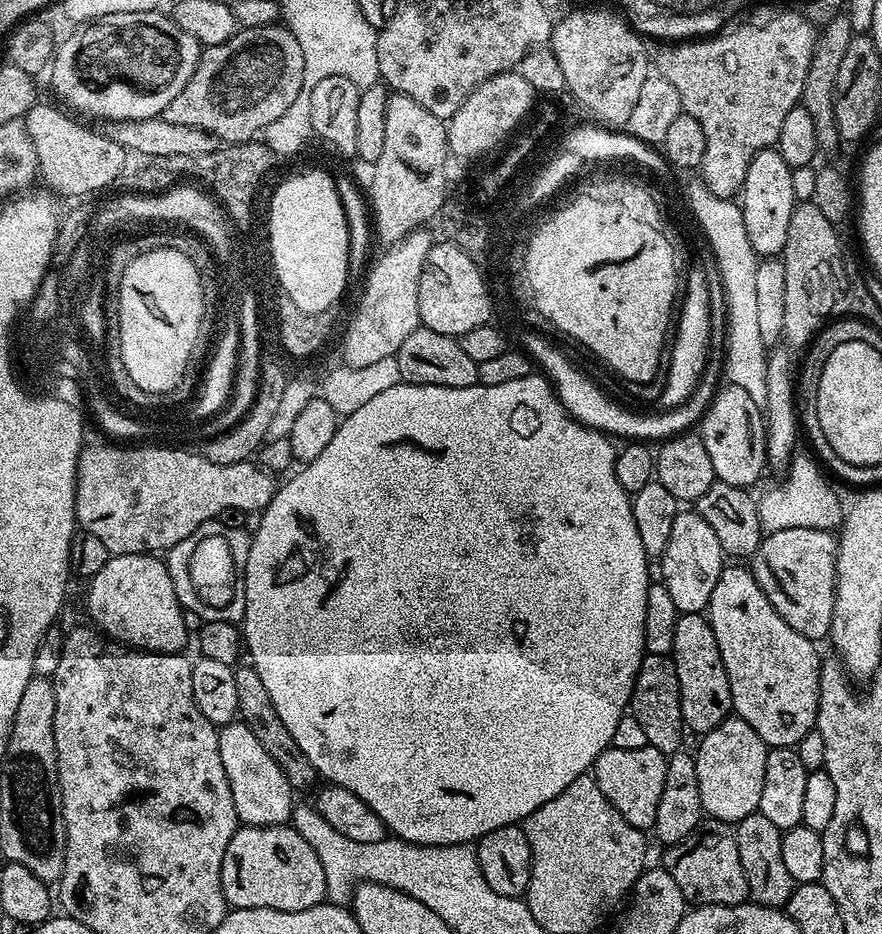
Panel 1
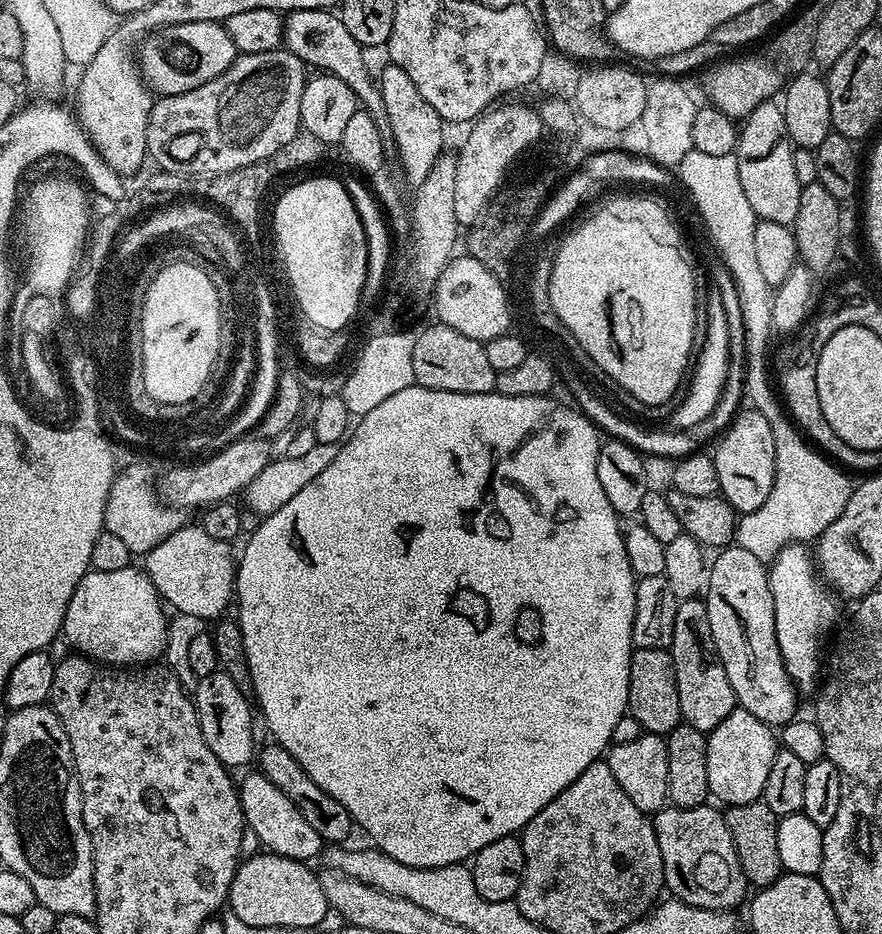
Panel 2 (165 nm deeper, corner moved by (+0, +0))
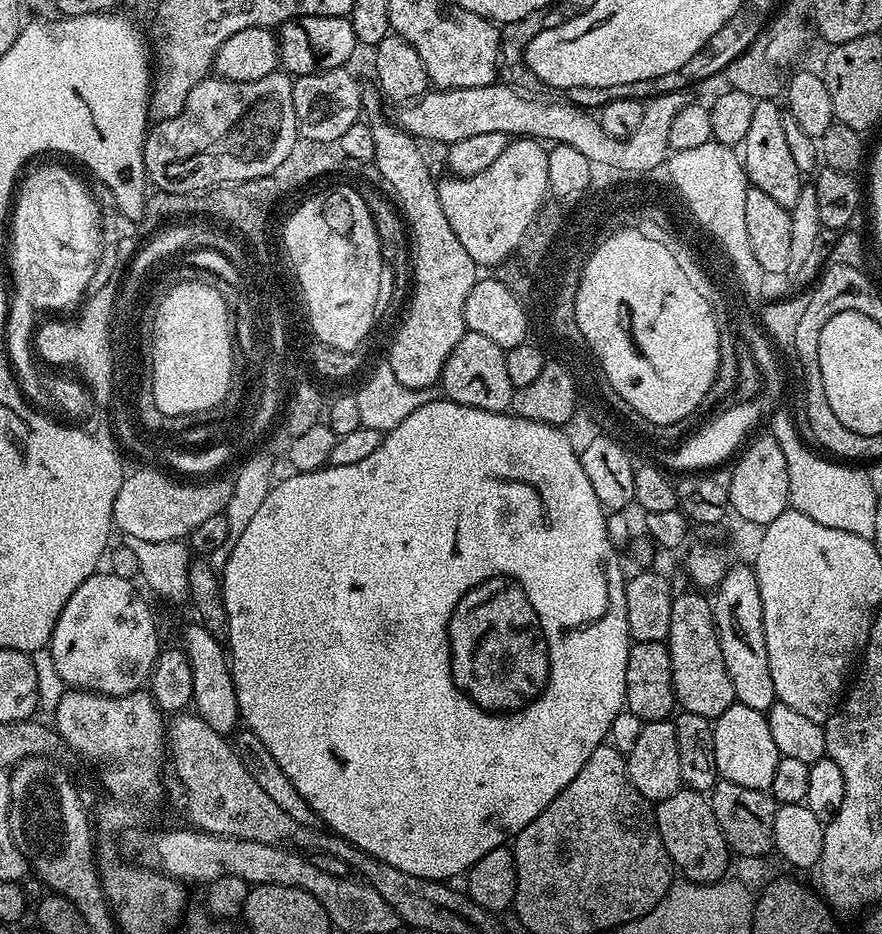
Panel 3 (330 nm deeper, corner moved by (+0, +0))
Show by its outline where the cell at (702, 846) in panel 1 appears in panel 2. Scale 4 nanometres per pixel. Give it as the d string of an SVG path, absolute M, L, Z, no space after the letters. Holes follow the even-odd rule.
M707 803L697 808L665 806L651 817L658 838L664 887L683 904L711 912L732 912L745 903L750 885L742 874L742 866L738 866L734 838L724 821L724 812L719 807L708 807Z

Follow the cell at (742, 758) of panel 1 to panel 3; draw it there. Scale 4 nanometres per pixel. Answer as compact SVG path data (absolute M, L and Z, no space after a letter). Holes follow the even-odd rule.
M734 703L722 715L716 717L714 734L714 762L721 780L738 782L738 786L750 786L750 790L771 789L774 770L780 761L778 746L770 735L770 722L765 713L742 703Z

